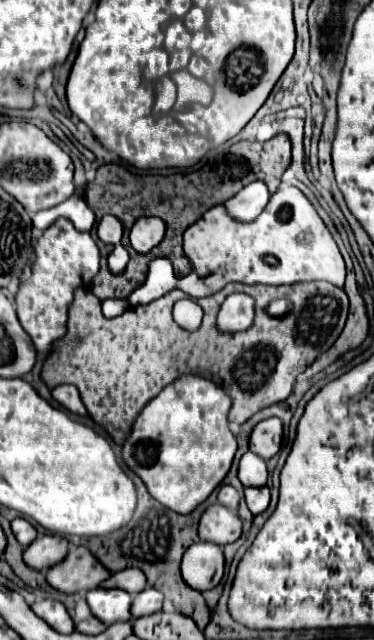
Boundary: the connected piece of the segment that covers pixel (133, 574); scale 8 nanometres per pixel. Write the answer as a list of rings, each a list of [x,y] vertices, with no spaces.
[[[130,567],[130,569],[124,569],[124,571],[112,573],[106,581],[100,583],[100,587],[104,587],[104,589],[116,587],[116,589],[128,591],[130,595],[140,593],[140,591],[144,589],[144,585],[146,585],[146,577],[144,577],[144,573],[140,573],[140,569],[136,569],[136,567]]]

